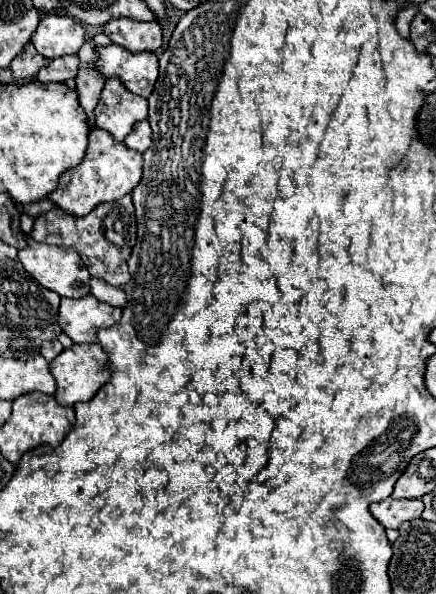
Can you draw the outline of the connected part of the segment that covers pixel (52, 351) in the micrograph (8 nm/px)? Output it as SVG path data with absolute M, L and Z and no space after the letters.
M57 339L41 345L41 355L43 355L47 361L53 361L61 351L63 351L63 345L61 345Z

